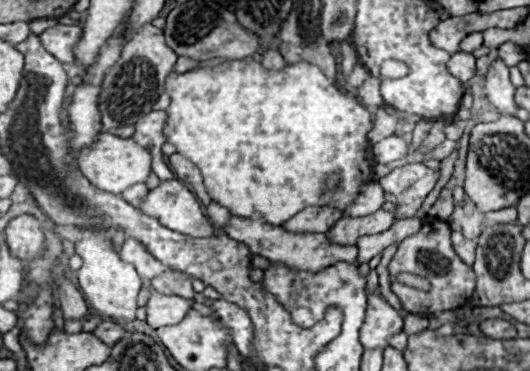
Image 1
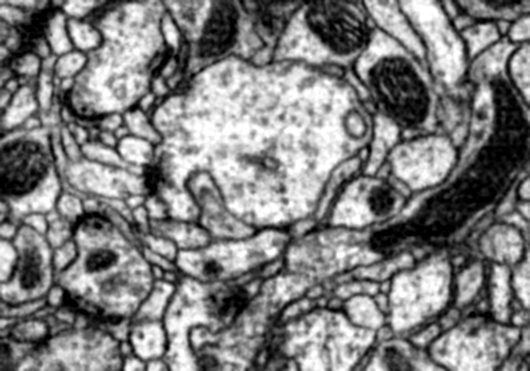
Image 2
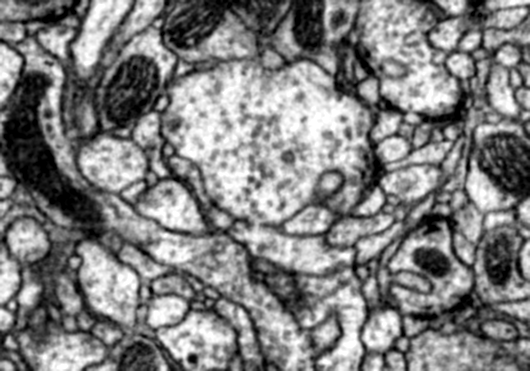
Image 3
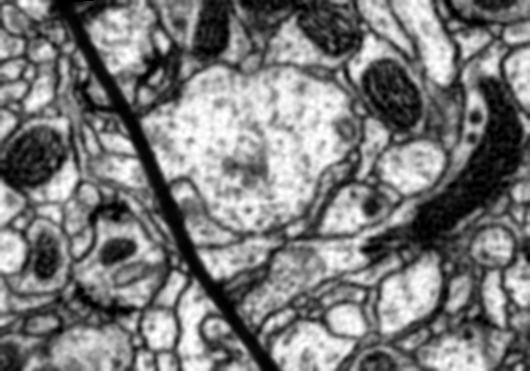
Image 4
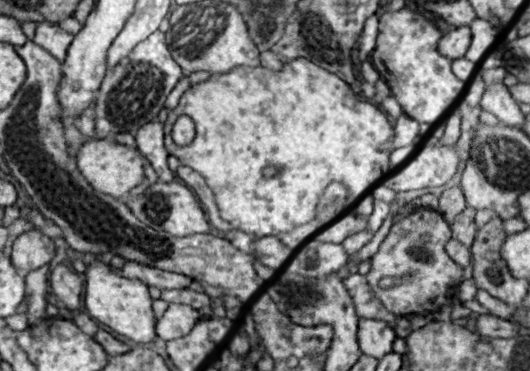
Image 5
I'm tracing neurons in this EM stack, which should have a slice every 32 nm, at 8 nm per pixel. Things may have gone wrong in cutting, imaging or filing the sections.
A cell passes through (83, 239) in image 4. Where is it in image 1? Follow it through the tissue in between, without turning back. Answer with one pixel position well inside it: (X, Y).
(466, 249)

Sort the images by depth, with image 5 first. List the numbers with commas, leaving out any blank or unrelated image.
5, 2, 4, 3, 1

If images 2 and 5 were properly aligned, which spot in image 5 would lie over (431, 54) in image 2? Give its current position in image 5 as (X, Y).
(102, 57)

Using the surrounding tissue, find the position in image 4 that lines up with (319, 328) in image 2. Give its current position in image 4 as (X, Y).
(299, 339)

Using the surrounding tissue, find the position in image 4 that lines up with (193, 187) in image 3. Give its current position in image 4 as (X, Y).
(327, 192)

